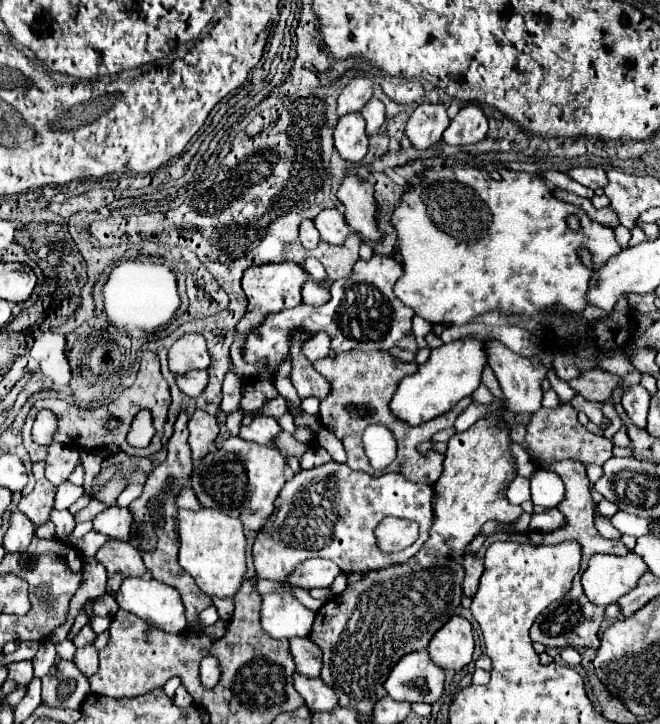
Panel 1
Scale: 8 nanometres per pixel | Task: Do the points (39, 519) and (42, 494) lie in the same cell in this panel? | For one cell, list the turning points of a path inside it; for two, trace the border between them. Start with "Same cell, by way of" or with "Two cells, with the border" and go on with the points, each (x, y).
Same cell, by way of (38, 519)

